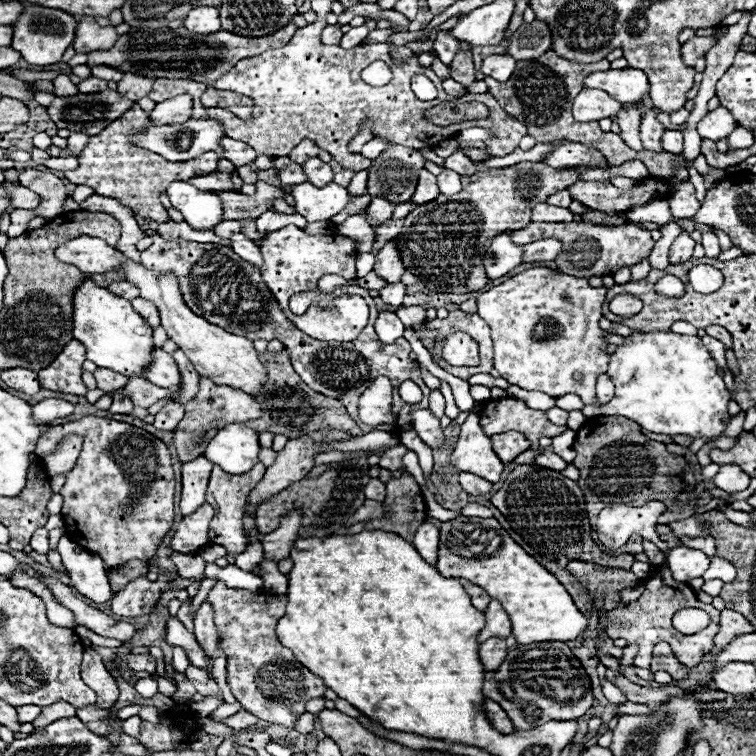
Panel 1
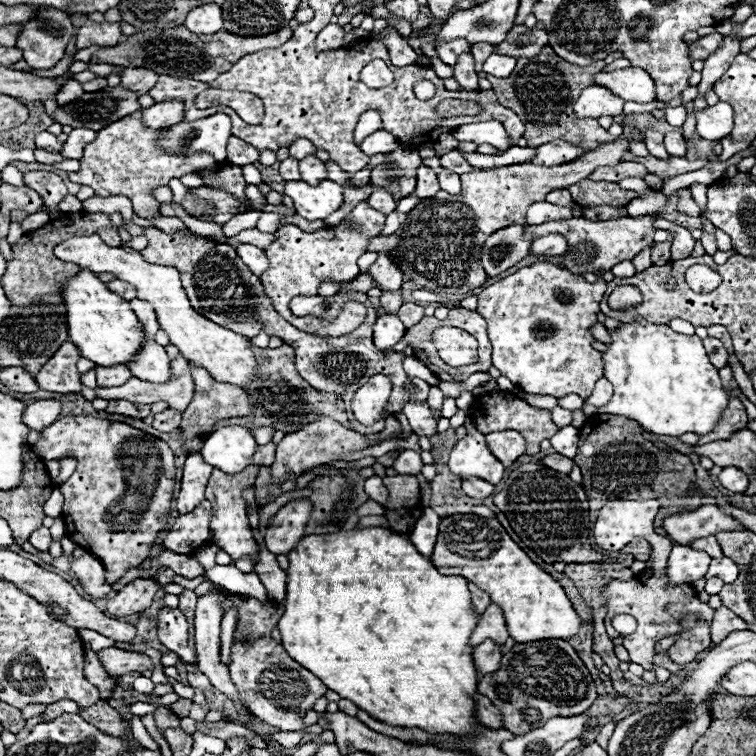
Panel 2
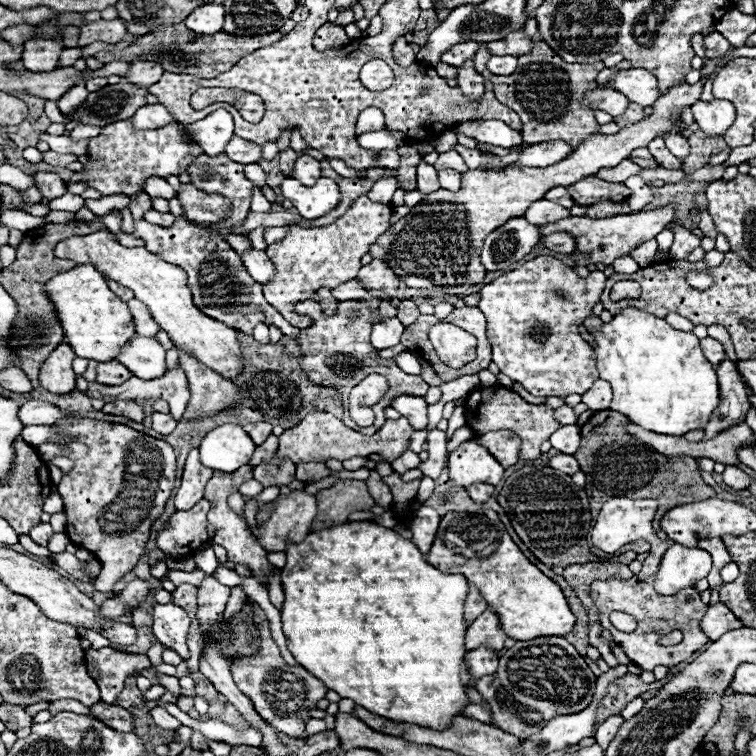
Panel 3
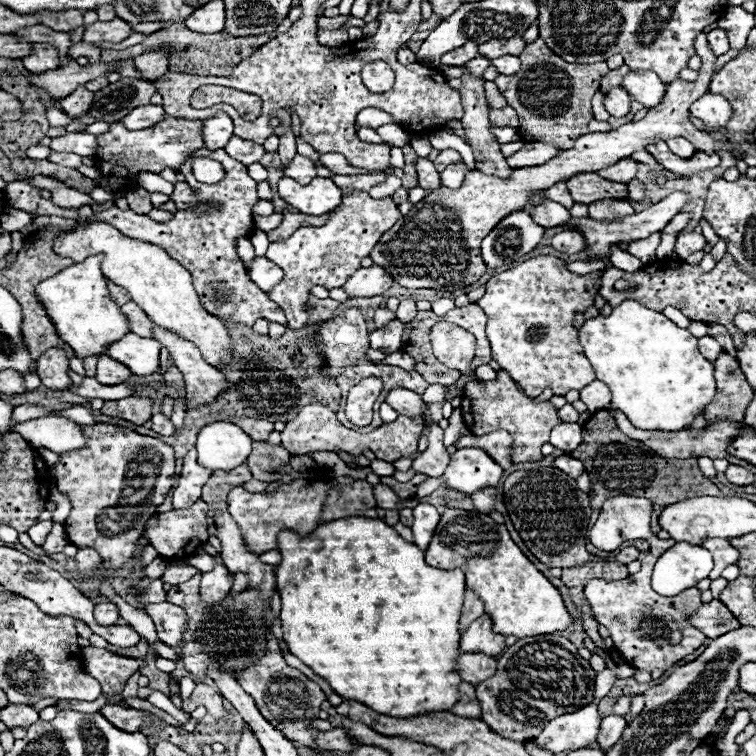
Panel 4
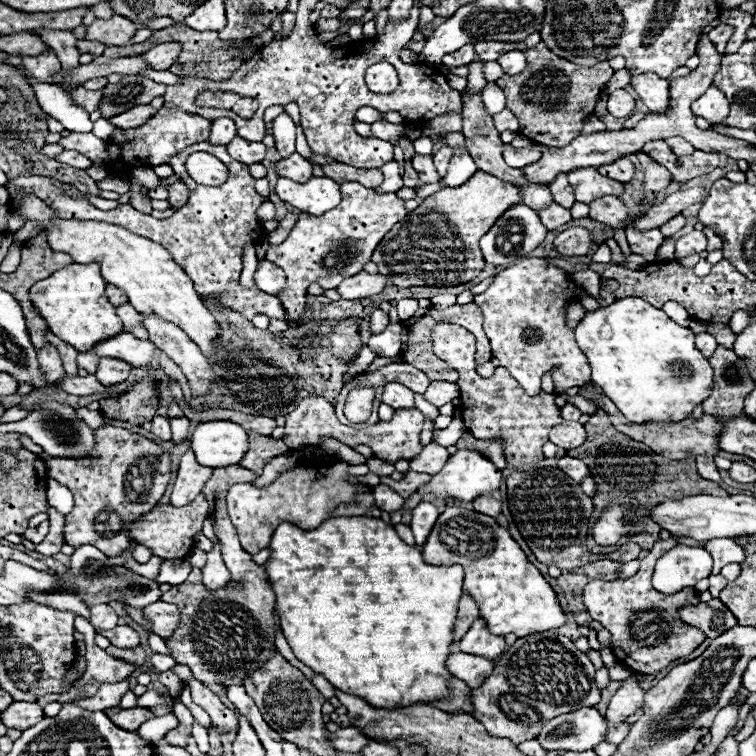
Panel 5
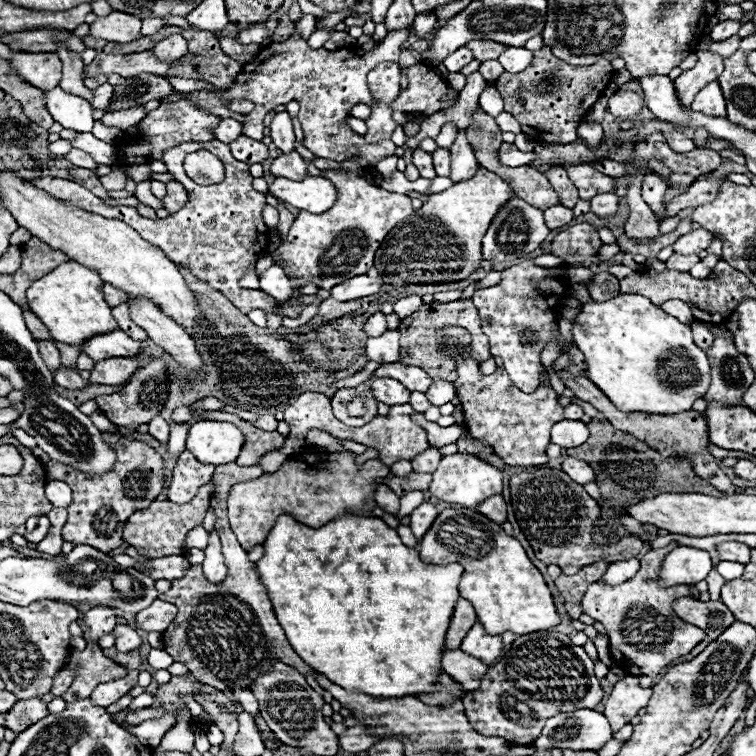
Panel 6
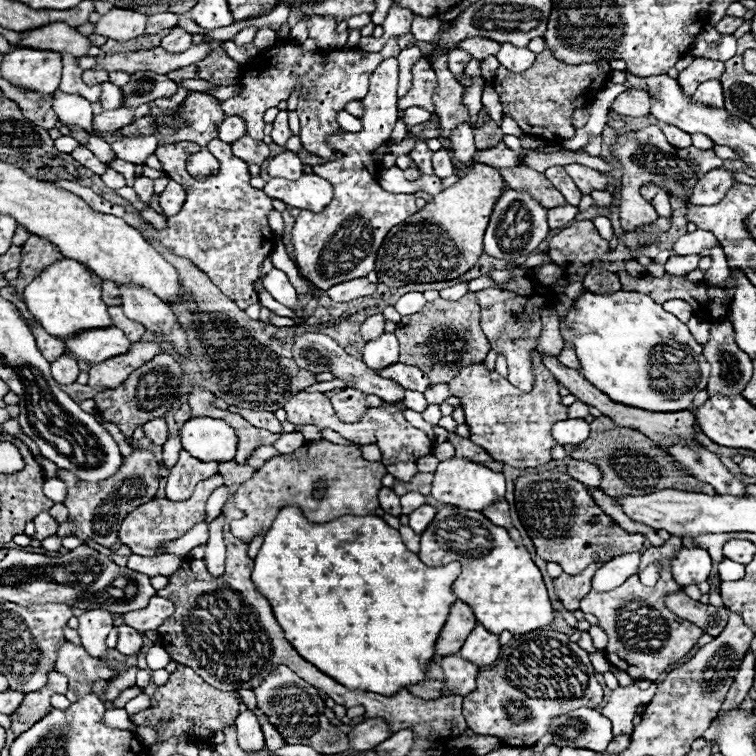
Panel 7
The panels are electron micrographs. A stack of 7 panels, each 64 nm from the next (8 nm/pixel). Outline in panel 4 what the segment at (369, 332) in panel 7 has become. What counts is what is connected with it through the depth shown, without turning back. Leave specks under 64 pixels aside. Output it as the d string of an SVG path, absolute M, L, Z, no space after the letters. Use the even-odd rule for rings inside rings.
M378 308L376 312L374 312L374 324L376 324L376 328L380 328L380 326L386 326L390 320L394 320L396 316L394 316L394 312L392 310L388 310L388 308Z

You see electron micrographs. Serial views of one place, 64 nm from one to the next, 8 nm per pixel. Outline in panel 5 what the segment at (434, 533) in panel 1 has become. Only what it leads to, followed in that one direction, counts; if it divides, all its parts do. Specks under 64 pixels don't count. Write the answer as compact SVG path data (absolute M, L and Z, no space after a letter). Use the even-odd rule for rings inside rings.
M420 502L414 510L412 510L412 532L414 532L414 538L416 538L416 546L424 546L432 526L436 524L440 512L434 504L430 502Z

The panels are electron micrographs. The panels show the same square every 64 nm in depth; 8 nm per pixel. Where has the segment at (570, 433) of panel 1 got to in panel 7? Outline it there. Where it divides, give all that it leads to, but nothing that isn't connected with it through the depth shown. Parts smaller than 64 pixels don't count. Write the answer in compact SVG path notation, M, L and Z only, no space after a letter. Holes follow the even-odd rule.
M566 418L552 426L552 436L562 446L578 446L590 434L590 426L582 418Z

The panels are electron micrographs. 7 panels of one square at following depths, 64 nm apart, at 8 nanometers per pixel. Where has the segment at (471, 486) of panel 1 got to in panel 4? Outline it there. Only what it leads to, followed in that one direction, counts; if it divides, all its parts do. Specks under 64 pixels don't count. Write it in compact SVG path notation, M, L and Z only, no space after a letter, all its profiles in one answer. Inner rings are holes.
M480 488L476 490L472 496L472 502L476 506L476 510L490 514L494 510L494 498L496 498L496 488Z

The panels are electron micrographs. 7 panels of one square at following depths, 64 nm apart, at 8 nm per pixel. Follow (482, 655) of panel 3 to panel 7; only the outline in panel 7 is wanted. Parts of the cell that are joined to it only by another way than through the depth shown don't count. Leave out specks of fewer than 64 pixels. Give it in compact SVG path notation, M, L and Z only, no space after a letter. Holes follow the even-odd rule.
M448 654L440 658L440 666L446 676L444 694L468 694L468 690L476 690L476 676L480 674L480 666L464 660L460 654Z

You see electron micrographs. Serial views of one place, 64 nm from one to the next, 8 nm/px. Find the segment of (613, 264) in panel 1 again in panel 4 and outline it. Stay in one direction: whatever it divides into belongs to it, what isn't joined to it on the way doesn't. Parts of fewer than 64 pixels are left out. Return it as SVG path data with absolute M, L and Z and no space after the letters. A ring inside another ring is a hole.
M674 192L668 198L664 198L662 202L632 214L632 216L624 216L624 218L616 218L616 220L592 220L592 218L570 218L564 226L570 226L572 230L582 232L584 236L584 252L588 256L588 260L596 260L596 258L610 258L612 246L620 246L620 244L630 244L634 240L642 240L648 238L654 232L662 232L664 226L682 210L682 206L688 202L688 194L684 192Z

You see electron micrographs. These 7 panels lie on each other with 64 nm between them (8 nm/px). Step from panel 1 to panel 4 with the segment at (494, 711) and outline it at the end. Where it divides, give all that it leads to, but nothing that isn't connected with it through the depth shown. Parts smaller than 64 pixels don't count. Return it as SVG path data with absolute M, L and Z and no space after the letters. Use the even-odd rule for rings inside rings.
M464 682L460 684L460 702L450 710L454 714L464 714L466 718L482 718L480 714L480 702L474 694L474 686Z

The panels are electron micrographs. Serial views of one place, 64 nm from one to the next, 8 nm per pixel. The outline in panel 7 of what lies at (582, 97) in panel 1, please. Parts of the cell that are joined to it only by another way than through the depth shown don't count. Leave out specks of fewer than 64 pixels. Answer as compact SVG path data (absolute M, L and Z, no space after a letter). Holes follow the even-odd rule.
M626 90L612 102L612 112L620 116L648 116L650 114L650 96L644 90Z

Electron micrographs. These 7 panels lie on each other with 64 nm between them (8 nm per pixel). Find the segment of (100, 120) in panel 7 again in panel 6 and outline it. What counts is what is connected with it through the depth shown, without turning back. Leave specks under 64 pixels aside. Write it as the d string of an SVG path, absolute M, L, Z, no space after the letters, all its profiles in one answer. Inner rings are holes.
M142 106L136 108L128 108L128 110L116 110L116 112L106 112L102 116L104 126L114 126L120 130L128 130L132 126L136 126L140 120L144 120L146 110Z

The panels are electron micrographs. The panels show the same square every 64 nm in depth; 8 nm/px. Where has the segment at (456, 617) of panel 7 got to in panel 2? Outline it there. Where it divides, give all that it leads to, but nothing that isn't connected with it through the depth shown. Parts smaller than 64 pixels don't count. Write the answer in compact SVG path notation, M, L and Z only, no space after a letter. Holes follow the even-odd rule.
M468 582L468 590L472 592L472 606L474 606L474 610L478 614L482 614L488 608L488 604L490 604L488 594L484 594L484 590L480 590L476 584L470 584L470 582Z

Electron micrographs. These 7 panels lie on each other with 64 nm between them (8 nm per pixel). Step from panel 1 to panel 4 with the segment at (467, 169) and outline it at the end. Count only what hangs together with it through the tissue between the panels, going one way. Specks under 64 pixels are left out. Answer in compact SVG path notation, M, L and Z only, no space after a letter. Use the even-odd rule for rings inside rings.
M442 150L440 156L434 160L434 166L436 166L438 172L442 172L446 166L458 164L458 162L462 162L462 158L460 158L460 154L456 150Z

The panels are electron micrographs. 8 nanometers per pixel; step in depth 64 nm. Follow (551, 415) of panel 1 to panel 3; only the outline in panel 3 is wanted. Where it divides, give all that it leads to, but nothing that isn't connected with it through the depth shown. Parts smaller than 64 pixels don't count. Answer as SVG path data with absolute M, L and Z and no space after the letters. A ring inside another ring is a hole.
M560 406L560 408L556 408L556 410L554 410L554 418L556 418L562 426L566 426L566 424L576 424L574 410L568 408L568 406Z

